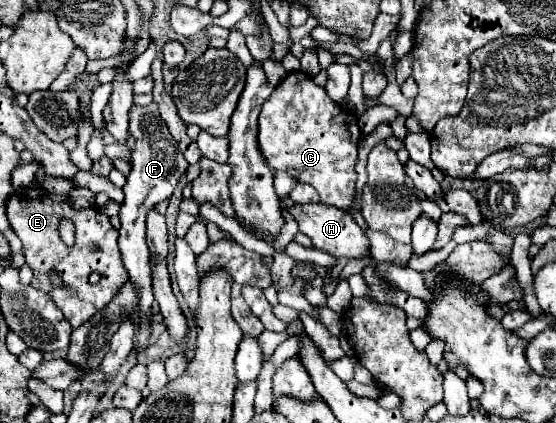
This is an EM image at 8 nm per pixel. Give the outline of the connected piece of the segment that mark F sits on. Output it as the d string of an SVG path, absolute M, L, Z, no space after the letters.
M151 103L147 107L137 107L133 105L131 113L129 113L129 131L135 137L135 151L131 155L131 173L127 177L127 185L123 187L125 191L125 201L121 205L121 229L119 229L119 247L121 247L121 255L123 255L123 263L125 269L131 277L131 281L135 281L135 285L139 287L139 295L141 295L141 303L139 303L139 311L141 311L141 331L137 333L137 345L139 349L145 349L149 345L149 315L151 315L151 303L153 303L153 291L151 291L151 277L149 277L149 249L145 243L145 219L147 213L159 203L165 201L173 195L173 189L179 181L179 177L185 173L187 169L187 161L183 157L183 153L179 151L177 143L173 141L171 133L167 131L165 121L159 117L157 105Z

